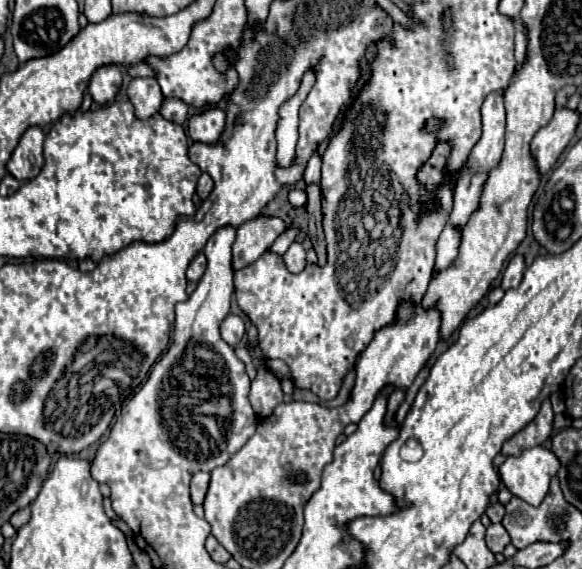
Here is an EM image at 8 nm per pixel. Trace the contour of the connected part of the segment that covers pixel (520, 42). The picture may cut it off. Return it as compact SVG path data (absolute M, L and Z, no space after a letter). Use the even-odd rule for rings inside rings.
M517 18L513 20L513 24L515 27L515 59L517 60L517 66L515 66L515 70L513 76L517 73L517 70L521 68L521 64L524 60L524 56L526 53L527 40L525 38L522 21Z

